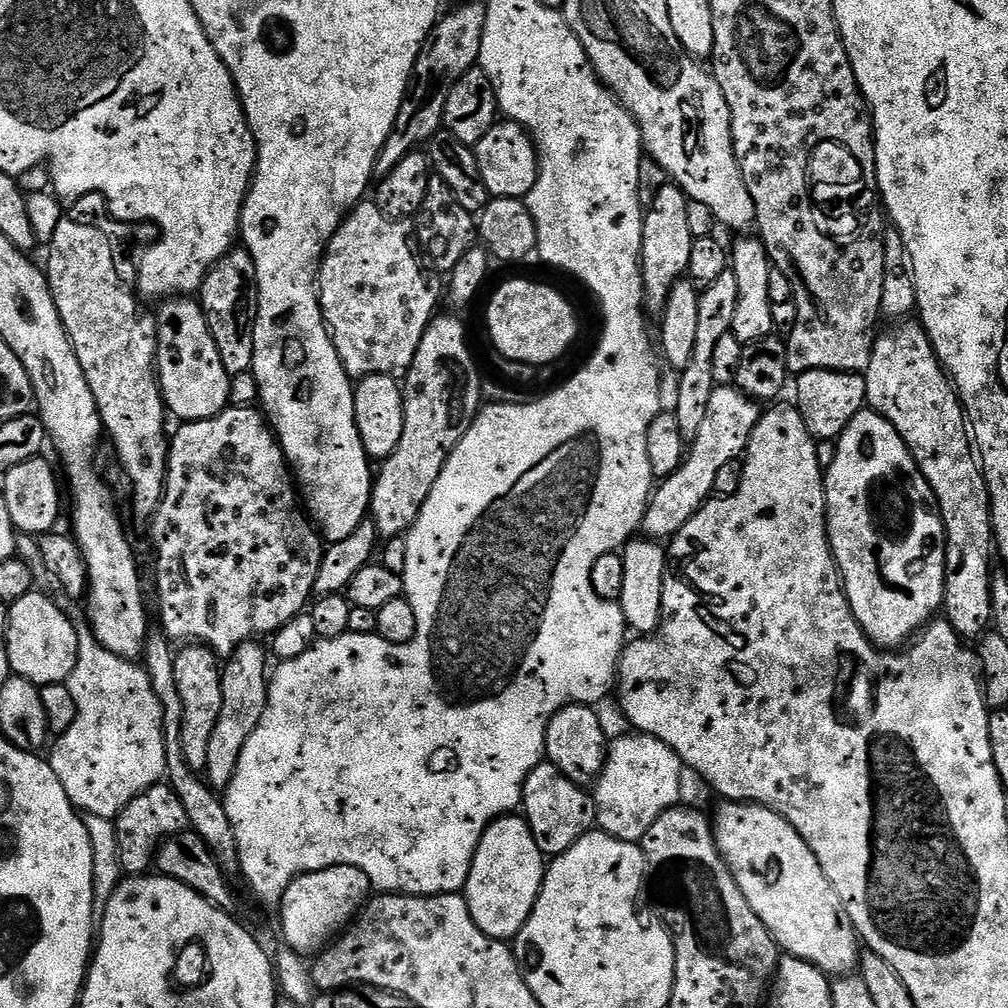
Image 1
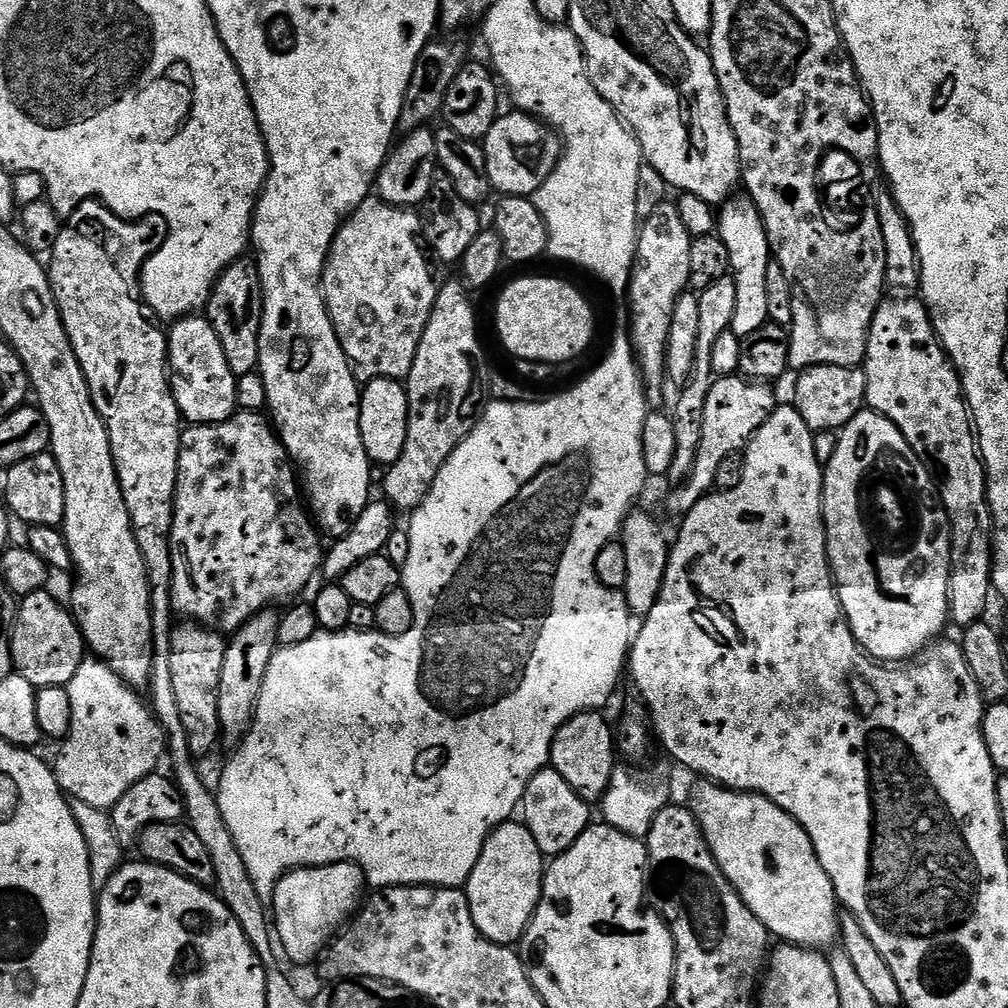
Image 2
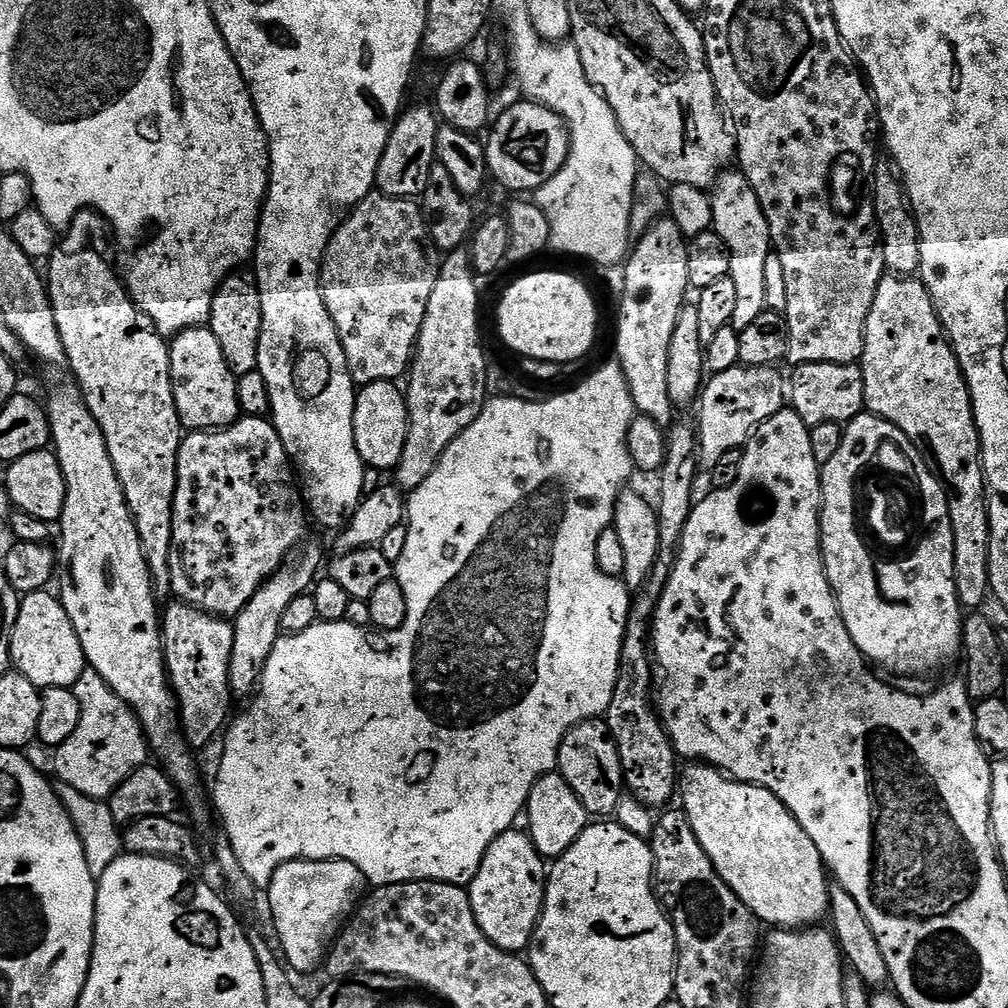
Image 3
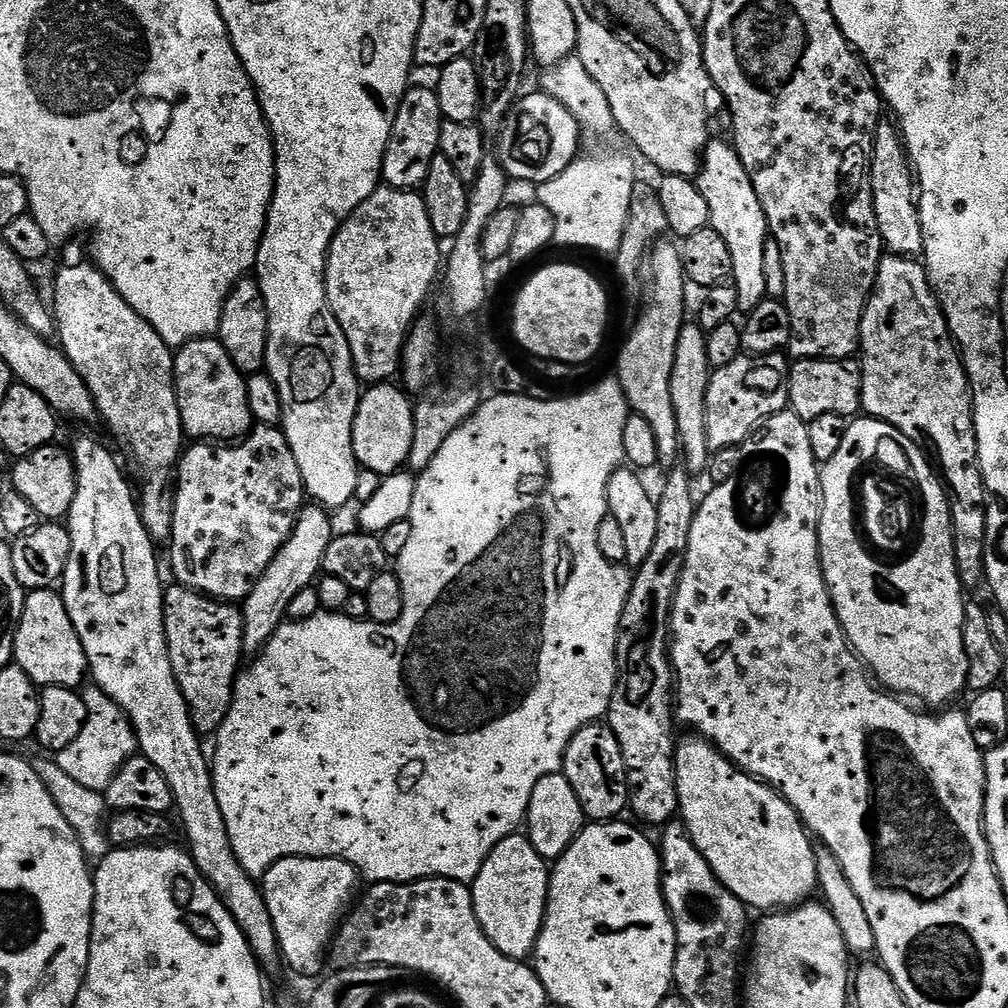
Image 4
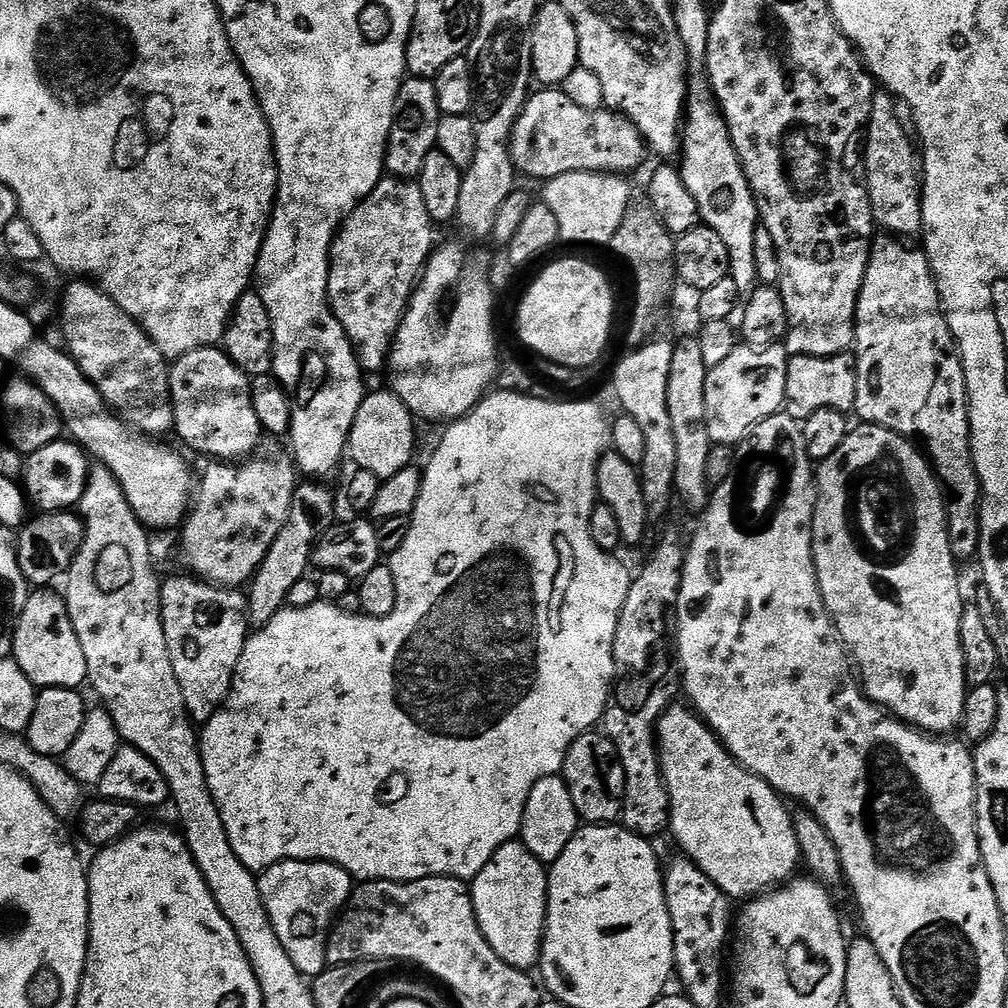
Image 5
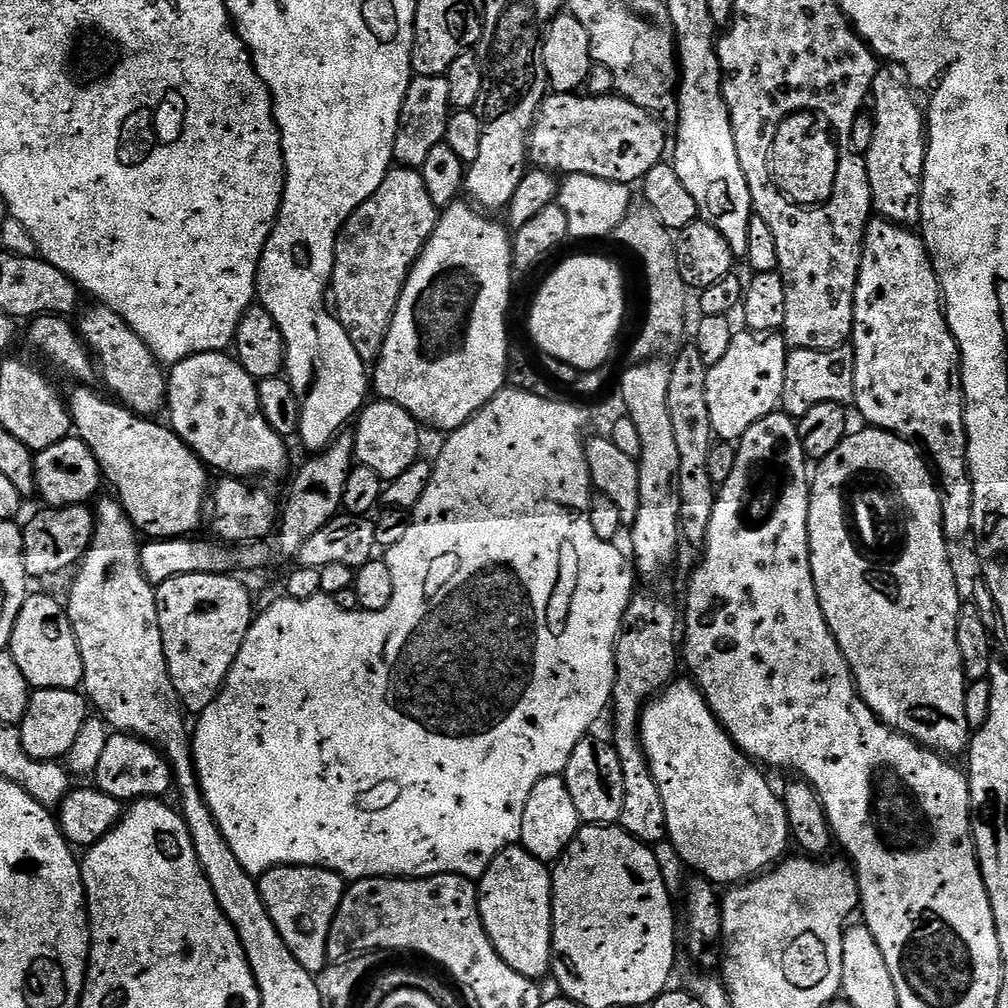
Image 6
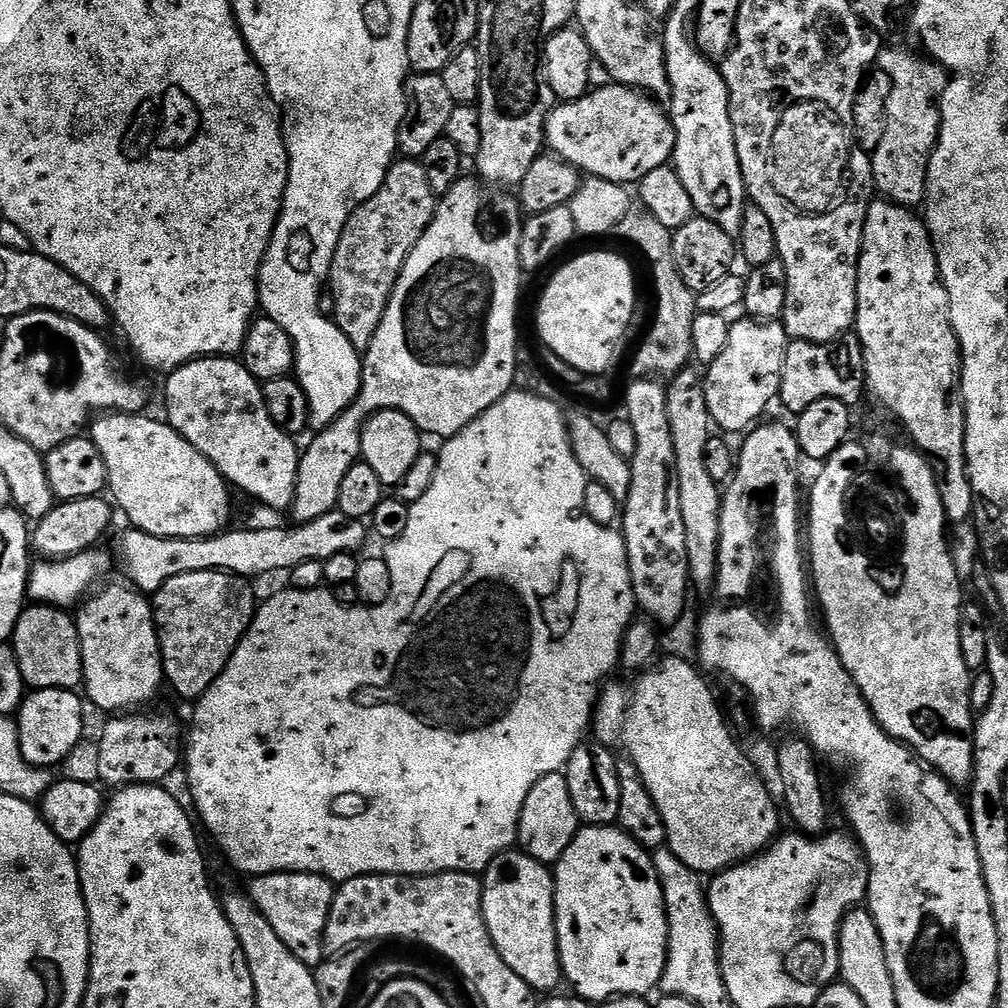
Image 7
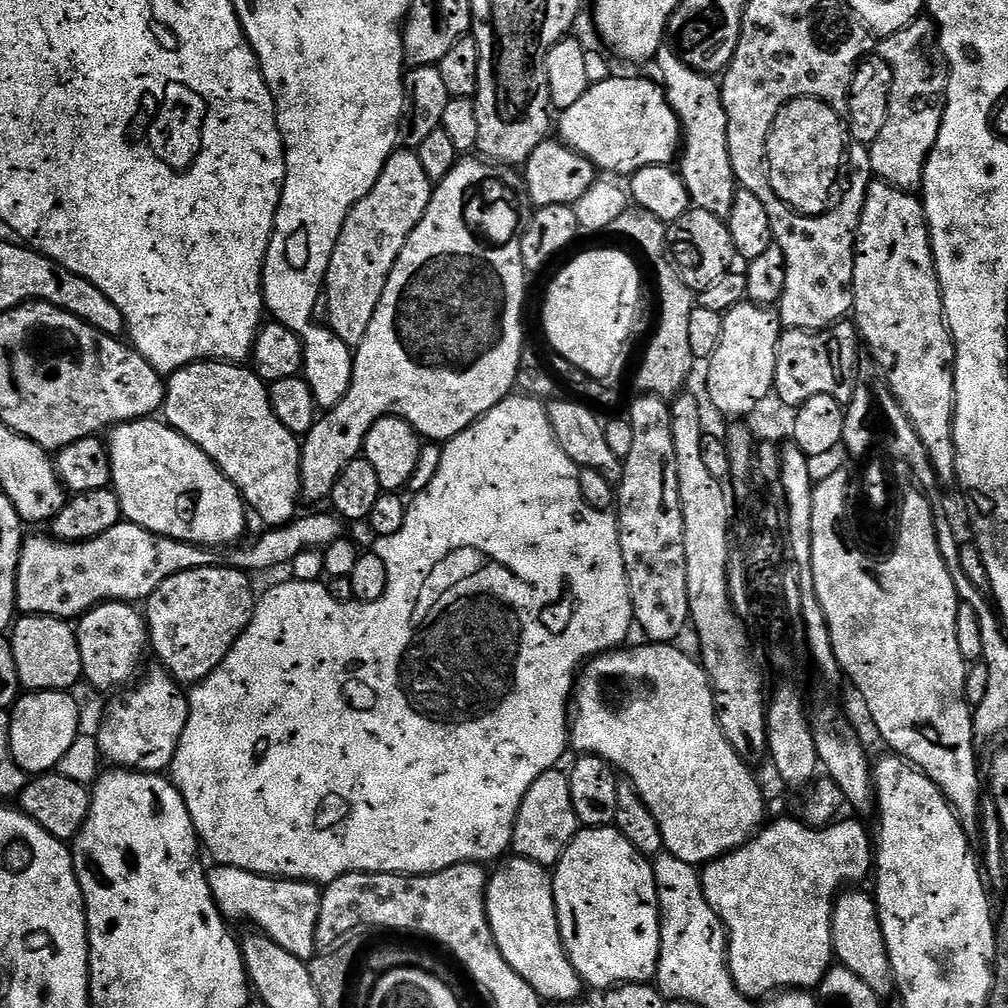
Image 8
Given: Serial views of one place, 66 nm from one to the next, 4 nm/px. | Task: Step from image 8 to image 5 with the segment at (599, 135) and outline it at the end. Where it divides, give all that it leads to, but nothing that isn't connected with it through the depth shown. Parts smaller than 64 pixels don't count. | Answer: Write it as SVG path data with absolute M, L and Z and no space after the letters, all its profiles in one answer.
M556 86L536 91L533 91L524 103L524 109L516 119L516 126L512 131L512 161L521 177L533 176L534 179L540 180L539 182L547 182L571 172L629 174L628 172L634 171L643 162L644 152L646 156L644 136L628 117L611 110L593 110L578 106L578 102L570 99L567 92Z

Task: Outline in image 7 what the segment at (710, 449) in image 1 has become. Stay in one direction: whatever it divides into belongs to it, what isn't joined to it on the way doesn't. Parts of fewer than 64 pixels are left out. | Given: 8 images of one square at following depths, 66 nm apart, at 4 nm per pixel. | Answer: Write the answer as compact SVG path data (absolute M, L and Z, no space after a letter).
M743 319L731 321L726 350L718 354L713 364L707 365L703 377L708 415L711 423L715 427L717 424L721 428L717 429L724 434L751 429L761 419L759 416L771 406L772 400L774 404L780 395L784 349L790 343L783 323Z

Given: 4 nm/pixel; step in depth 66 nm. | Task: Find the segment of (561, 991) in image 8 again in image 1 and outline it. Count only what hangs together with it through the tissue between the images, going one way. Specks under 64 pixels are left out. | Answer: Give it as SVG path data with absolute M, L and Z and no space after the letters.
M509 814L492 821L478 842L462 893L478 930L495 940L515 941L534 910L545 867L545 854L534 842L534 834L523 815Z

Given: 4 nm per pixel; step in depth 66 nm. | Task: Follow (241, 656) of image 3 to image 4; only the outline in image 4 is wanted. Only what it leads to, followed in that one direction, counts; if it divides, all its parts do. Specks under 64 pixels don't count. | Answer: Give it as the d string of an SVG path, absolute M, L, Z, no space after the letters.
M305 503L298 514L290 538L286 538L278 554L274 554L274 562L266 566L262 578L258 578L258 582L242 602L245 653L259 653L268 639L280 629L280 625L285 623L290 601L302 590L313 587L317 583L324 567L326 546L330 546L334 535L328 516L329 513L319 504Z

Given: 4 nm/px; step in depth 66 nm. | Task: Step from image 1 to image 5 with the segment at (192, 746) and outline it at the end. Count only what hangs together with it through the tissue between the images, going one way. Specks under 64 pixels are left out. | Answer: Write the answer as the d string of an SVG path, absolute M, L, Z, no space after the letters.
M191 574L172 576L160 586L160 617L164 623L170 662L174 666L174 678L178 678L178 686L182 686L182 698L186 698L186 710L193 721L206 722L224 705L224 699L232 688L238 658L242 658L244 644L250 635L247 595L234 588L207 584Z

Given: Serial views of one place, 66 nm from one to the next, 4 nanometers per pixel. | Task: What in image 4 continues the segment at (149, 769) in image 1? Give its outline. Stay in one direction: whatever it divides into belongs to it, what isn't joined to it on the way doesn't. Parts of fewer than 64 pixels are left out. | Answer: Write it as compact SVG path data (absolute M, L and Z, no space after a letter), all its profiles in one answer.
M85 687L82 695L86 702L86 722L78 733L78 738L74 738L74 742L70 742L66 750L55 753L54 759L69 778L76 779L89 790L103 792L126 761L137 755L136 732L132 729L127 714L101 688Z

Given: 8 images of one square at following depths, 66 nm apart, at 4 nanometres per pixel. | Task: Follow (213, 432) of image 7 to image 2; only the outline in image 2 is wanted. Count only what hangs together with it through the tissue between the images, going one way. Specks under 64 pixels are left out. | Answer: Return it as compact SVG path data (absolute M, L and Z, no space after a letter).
M207 315L181 316L167 329L168 378L181 417L189 425L221 424L237 411L236 377L222 354L222 342L214 334Z

